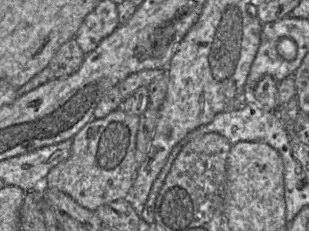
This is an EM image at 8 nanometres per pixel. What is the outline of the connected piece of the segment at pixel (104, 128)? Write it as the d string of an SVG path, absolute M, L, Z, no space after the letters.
M118 108L101 119L92 119L72 138L70 156L56 165L48 173L44 187L57 189L75 200L80 206L96 211L101 205L128 199L128 194L137 177L135 160L136 135L139 126L139 116L128 114Z

